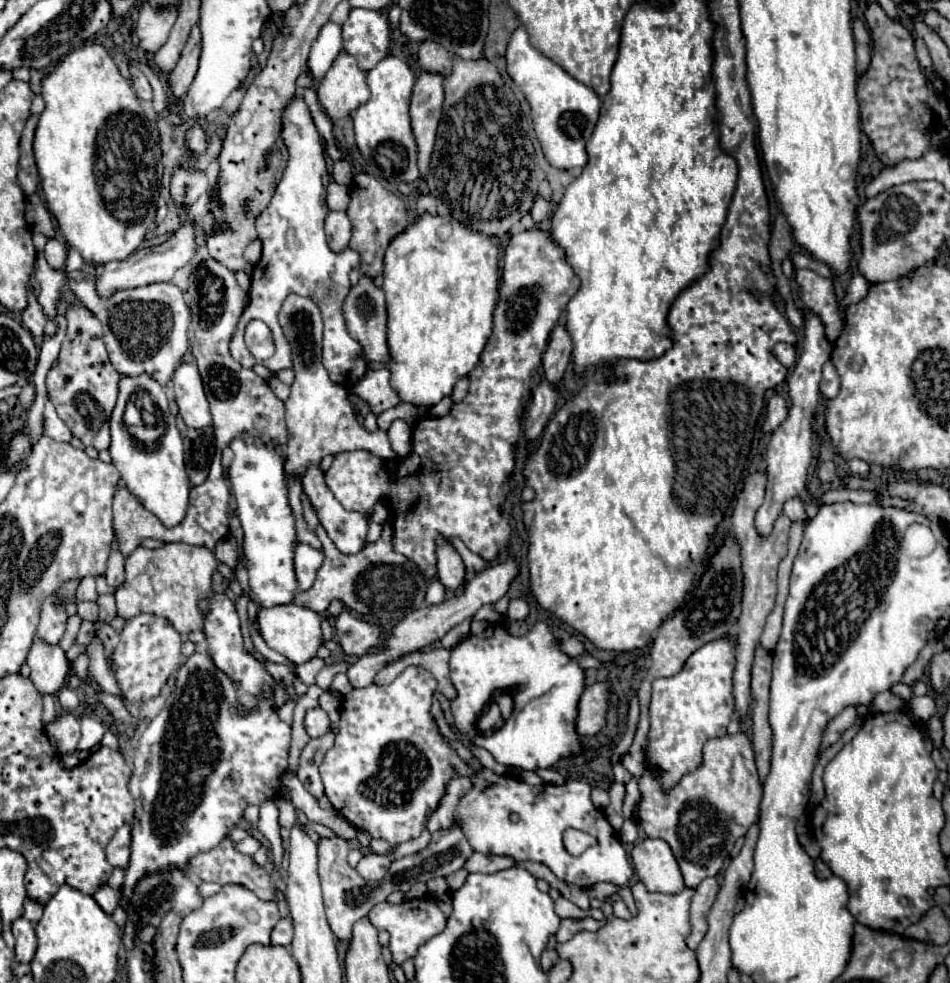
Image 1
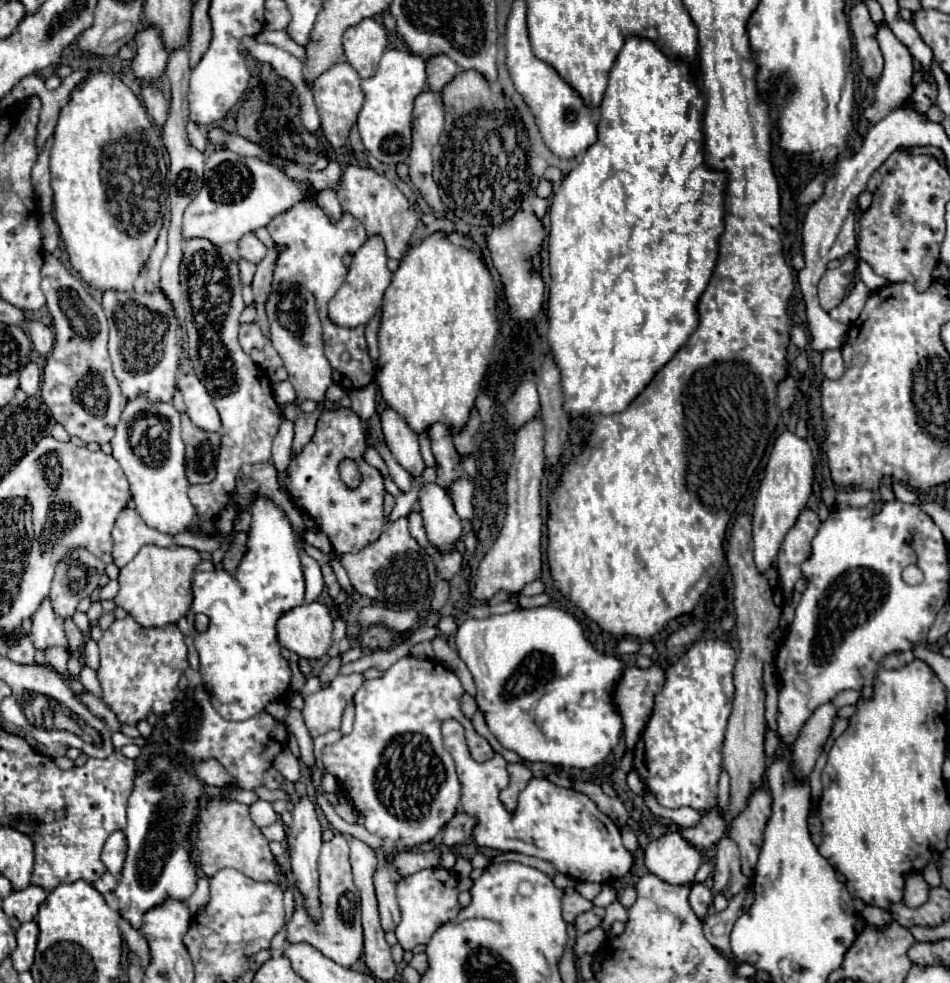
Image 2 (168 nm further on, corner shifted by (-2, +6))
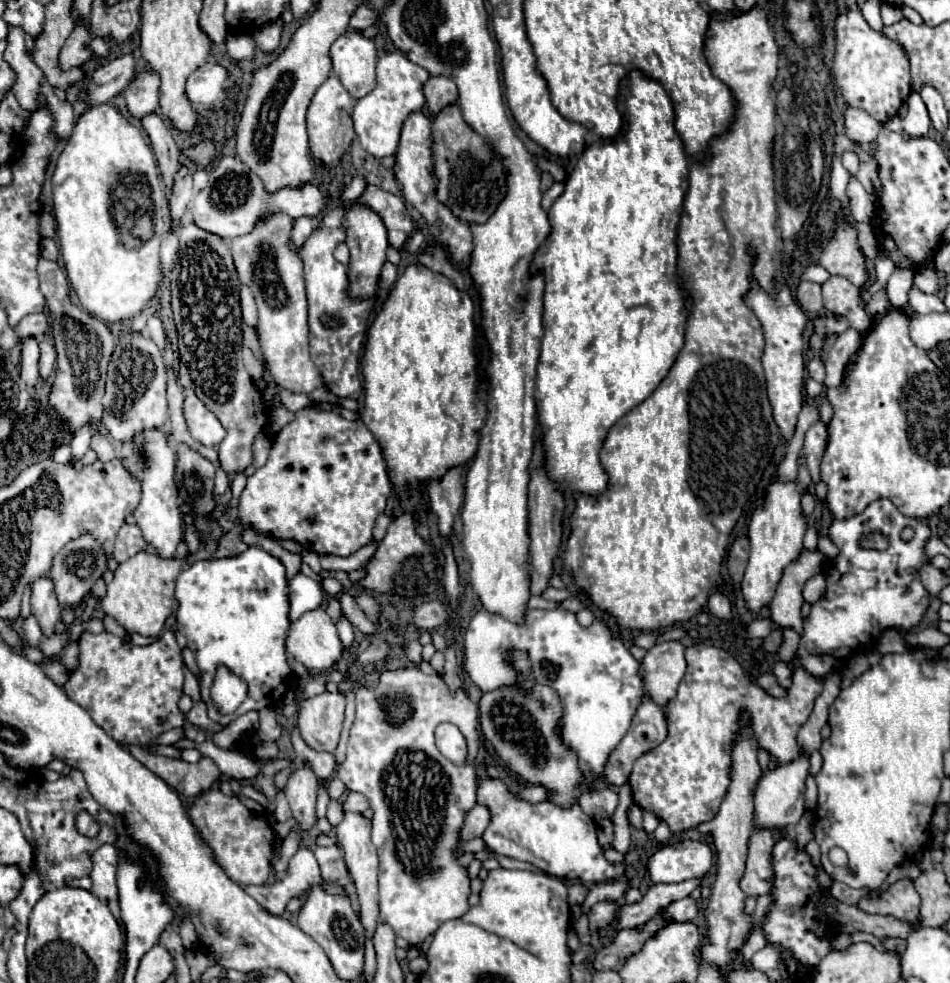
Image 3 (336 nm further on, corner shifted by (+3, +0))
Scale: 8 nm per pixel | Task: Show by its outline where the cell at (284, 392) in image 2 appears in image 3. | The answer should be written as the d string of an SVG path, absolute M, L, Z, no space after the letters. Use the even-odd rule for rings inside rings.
M281 390L279 396L281 396L285 408L289 408L289 410L293 410L293 412L297 412L297 410L301 410L301 408L307 408L307 406L311 404L309 398L307 398L307 394L293 394L293 392L289 392L289 390Z

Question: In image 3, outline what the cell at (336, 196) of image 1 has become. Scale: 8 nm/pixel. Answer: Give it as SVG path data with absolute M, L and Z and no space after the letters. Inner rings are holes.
M241 286L241 310L243 310L243 320L249 324L249 326L255 326L257 324L257 306L255 306L255 300L253 300L253 292L249 286Z

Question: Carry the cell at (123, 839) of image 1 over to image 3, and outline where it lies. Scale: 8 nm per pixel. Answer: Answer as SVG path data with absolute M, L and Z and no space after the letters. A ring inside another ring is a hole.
M103 844L93 854L93 894L101 900L115 900L117 886L115 886L115 872L117 872L117 848L113 844Z

